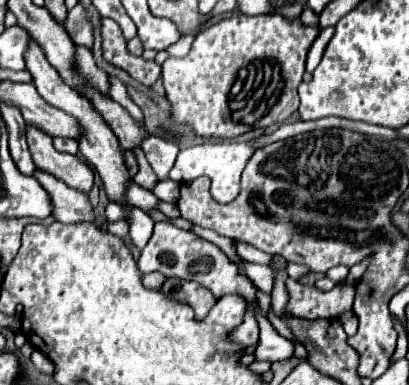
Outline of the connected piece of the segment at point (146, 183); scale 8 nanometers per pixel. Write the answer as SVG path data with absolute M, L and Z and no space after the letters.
M135 149L135 157L137 157L137 163L139 163L139 171L133 177L133 181L139 183L145 189L153 189L153 185L157 183L157 179L155 179L155 173L153 173L151 165L147 163L147 159L145 159L145 155L143 155L141 149Z

